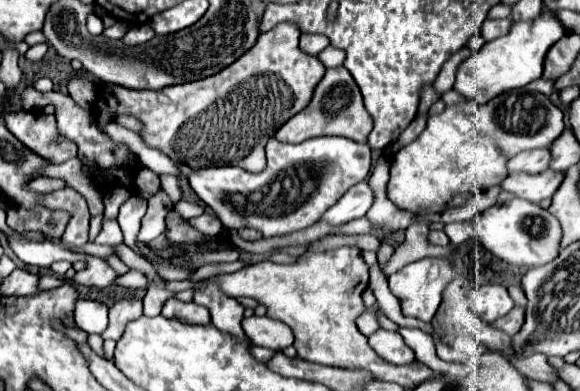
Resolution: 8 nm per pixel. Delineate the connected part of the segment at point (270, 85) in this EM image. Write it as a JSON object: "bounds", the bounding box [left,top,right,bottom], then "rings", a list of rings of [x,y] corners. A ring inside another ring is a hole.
{"bounds":[95,24,325,172],"rings":[[[281,24],[267,34],[261,34],[253,50],[247,50],[239,60],[215,76],[157,92],[103,84],[95,102],[97,122],[99,128],[103,128],[121,114],[135,116],[143,124],[141,138],[149,148],[157,148],[173,162],[187,164],[195,170],[233,164],[249,172],[261,172],[265,166],[267,140],[283,122],[311,102],[313,90],[323,74],[325,66],[319,58],[299,50],[299,30],[293,24]]]}

